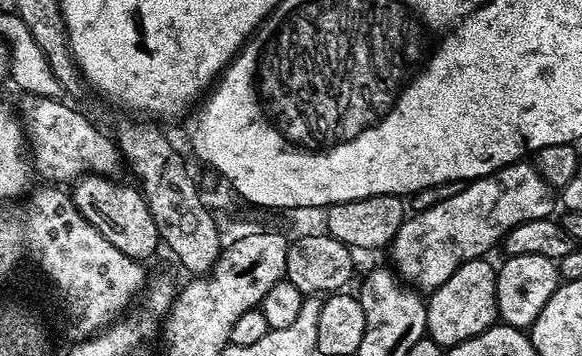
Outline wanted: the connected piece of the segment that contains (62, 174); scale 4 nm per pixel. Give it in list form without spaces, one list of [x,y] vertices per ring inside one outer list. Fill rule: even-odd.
[[[24,95],[19,98],[20,109],[19,116],[22,118],[22,124],[26,130],[26,141],[30,146],[30,157],[34,162],[34,169],[37,174],[45,177],[48,183],[64,183],[68,181],[75,183],[85,174],[96,174],[100,177],[115,178],[116,172],[122,169],[122,158],[120,149],[116,146],[115,140],[108,137],[87,117],[84,113],[79,113],[72,105],[67,105],[67,100],[54,100],[52,98],[32,97]]]

